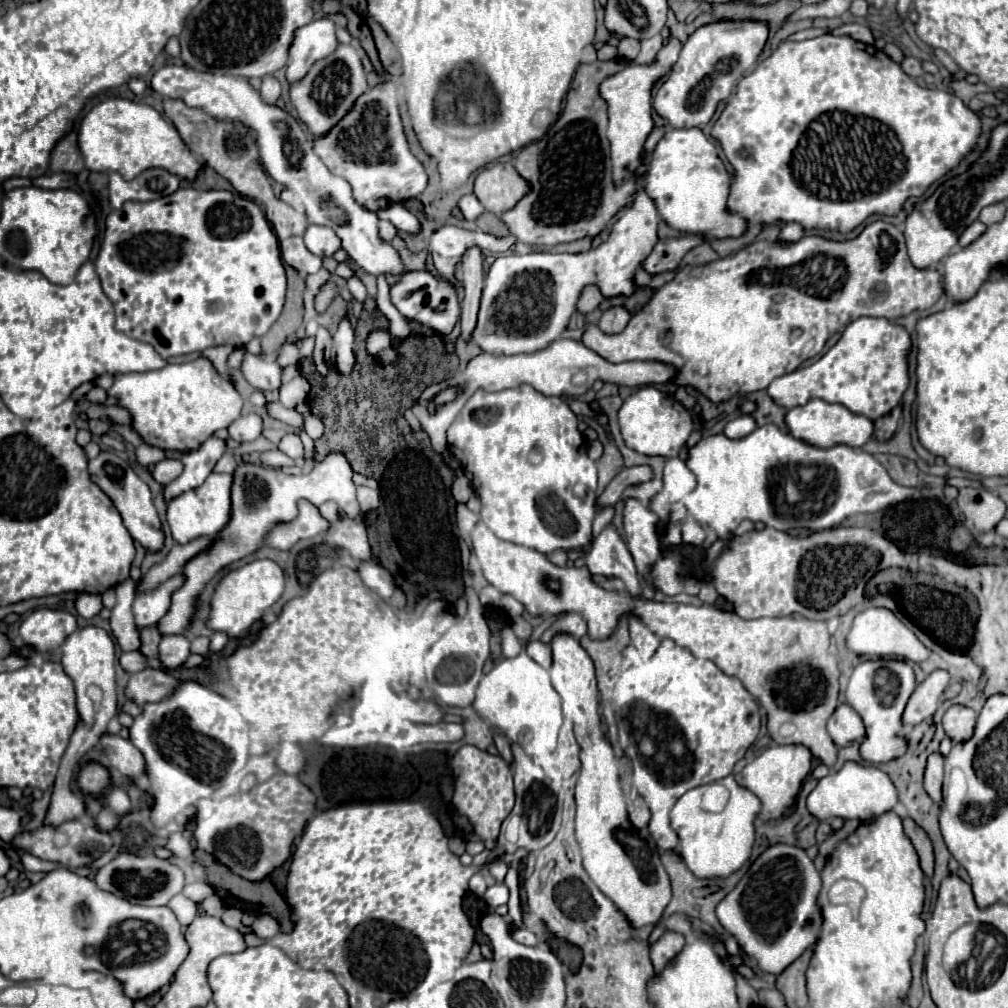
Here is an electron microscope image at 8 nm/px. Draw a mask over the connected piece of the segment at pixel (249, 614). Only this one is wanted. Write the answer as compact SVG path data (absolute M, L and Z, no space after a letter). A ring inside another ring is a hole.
M268 558L252 560L236 570L230 570L218 580L216 594L212 594L208 600L210 614L206 626L212 632L224 632L228 638L244 640L248 638L252 624L258 622L272 604L276 604L276 600L282 596L282 590L284 590L284 572L274 560Z

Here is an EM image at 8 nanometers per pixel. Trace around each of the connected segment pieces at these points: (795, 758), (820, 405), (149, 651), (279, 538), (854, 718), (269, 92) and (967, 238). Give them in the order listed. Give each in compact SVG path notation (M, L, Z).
M788 744L788 746L774 746L774 748L764 750L750 764L746 764L746 768L736 776L736 780L740 786L748 788L760 798L762 808L760 808L758 818L776 820L792 806L802 786L802 780L808 776L810 770L812 770L810 750L806 750L806 746L800 746L800 744Z
M810 400L804 406L796 406L796 408L788 410L784 416L784 424L794 438L798 438L804 444L814 446L814 448L832 448L838 444L860 448L870 440L872 430L874 430L874 424L866 416L852 414L842 404L828 404L822 400Z
M148 626L144 630L140 630L140 640L142 640L142 648L140 652L146 658L156 658L158 656L158 642L160 642L162 634L158 632L156 626Z
M298 502L298 516L292 522L278 522L264 538L264 546L276 550L290 550L296 542L328 532L330 522L320 514L320 510L308 502Z
M844 704L832 714L832 718L828 722L828 734L832 736L832 740L838 748L844 748L854 742L862 742L866 732L864 732L862 718L854 712L854 708Z
M266 76L266 78L262 78L260 94L262 94L264 102L276 104L276 100L278 100L278 96L280 96L280 82L278 82L274 76Z
M976 220L976 222L972 222L972 224L970 224L970 226L964 230L964 234L960 236L958 246L960 246L960 248L964 248L964 246L972 244L972 242L974 242L978 236L982 236L984 232L986 232L986 226L984 226L982 222L978 222L978 220Z

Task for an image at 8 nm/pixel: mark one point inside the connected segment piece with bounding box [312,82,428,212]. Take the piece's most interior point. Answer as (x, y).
(368, 148)

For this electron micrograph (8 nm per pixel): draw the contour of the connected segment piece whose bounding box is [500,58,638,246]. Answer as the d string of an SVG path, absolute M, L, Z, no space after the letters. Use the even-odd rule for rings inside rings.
M618 58L580 64L566 94L566 106L556 124L542 140L528 144L514 158L514 166L530 184L530 192L512 210L504 212L500 220L520 242L554 246L586 236L594 238L606 228L618 210L634 200L638 192L634 176L628 176L628 180L618 188L612 184L610 142L606 138L606 104L598 98L598 82L618 72L622 66L626 64Z

